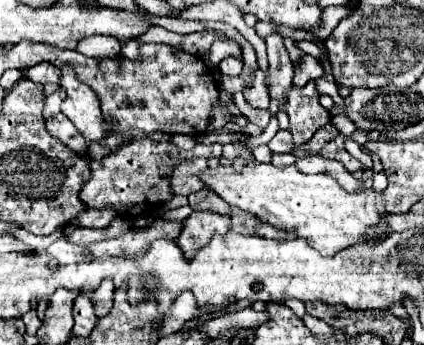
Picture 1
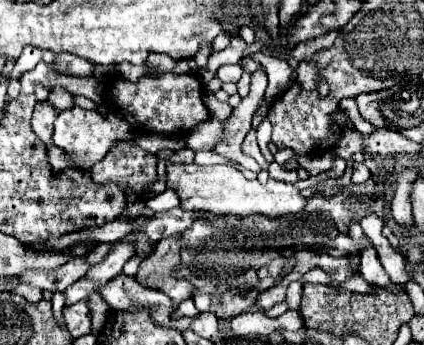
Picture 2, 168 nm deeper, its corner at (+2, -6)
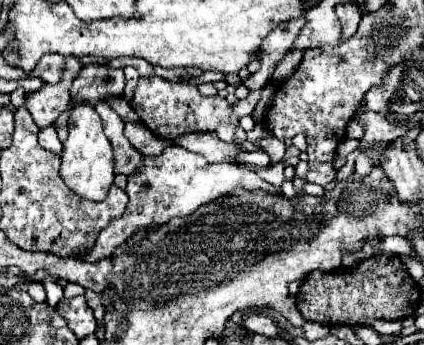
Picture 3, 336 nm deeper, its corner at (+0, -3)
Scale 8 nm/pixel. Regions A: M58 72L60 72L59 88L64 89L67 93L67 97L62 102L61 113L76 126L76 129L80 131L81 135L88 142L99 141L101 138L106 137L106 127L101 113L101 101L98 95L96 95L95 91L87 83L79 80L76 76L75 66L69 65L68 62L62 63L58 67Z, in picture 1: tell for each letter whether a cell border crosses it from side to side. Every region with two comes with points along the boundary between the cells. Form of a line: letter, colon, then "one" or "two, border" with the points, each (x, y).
A: one

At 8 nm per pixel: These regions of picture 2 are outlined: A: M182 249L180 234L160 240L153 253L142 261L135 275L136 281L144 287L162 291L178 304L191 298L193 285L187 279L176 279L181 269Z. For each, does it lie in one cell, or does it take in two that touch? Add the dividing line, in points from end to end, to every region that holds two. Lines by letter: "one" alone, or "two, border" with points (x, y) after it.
A: one

